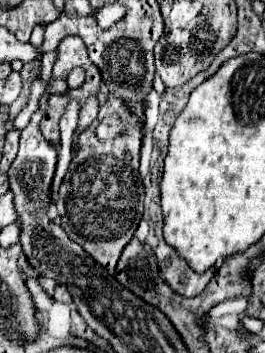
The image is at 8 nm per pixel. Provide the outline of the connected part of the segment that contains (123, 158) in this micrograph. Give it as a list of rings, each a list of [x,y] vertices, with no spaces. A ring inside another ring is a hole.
[[[116,95],[108,96],[108,102],[100,108],[97,119],[84,128],[76,138],[76,154],[60,184],[56,206],[62,218],[62,228],[70,240],[78,242],[100,266],[114,270],[124,246],[132,240],[144,212],[144,186],[138,174],[140,166],[140,130],[138,118],[126,108]],[[117,114],[123,121],[126,134],[118,140],[100,142],[94,136],[94,128],[100,120]]]

